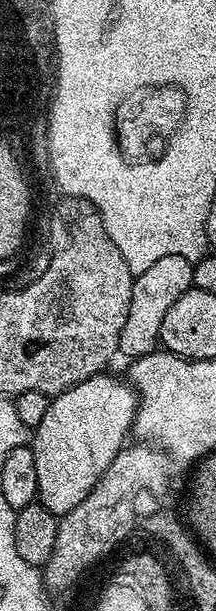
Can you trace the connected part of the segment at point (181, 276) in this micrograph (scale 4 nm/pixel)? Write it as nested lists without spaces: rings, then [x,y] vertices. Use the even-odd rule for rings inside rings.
[[[163,256],[144,272],[136,274],[132,284],[132,300],[128,304],[128,316],[124,320],[124,328],[120,328],[118,354],[126,357],[126,360],[133,360],[155,353],[160,346],[160,324],[164,324],[164,315],[193,285],[194,263],[184,256]]]

